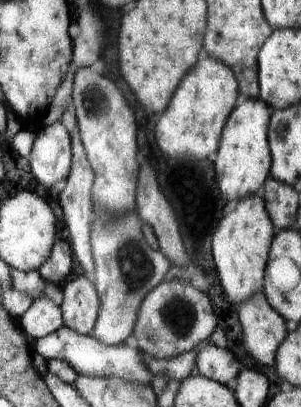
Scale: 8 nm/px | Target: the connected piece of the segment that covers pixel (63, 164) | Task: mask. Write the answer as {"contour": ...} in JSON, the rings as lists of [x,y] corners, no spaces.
{"contour":[[[62,121],[38,131],[31,147],[30,167],[48,189],[70,173],[71,137]]]}

